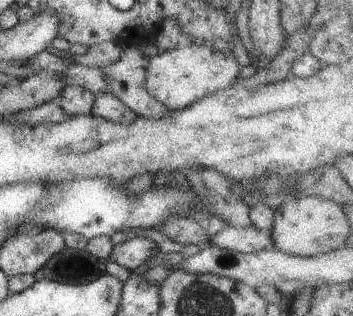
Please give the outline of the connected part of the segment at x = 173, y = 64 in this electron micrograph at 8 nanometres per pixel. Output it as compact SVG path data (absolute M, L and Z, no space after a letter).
M188 44L176 46L174 49L159 52L148 58L143 88L167 110L179 110L191 102L214 92L229 87L238 79L239 62L235 56L222 45Z

